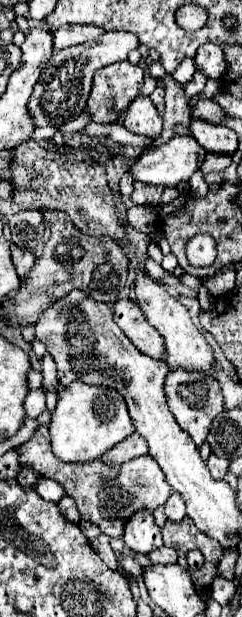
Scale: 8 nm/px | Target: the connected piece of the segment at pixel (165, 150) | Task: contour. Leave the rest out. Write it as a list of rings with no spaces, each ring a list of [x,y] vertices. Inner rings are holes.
[[[174,136],[134,160],[132,176],[144,184],[176,186],[200,170],[206,150],[192,136]]]

